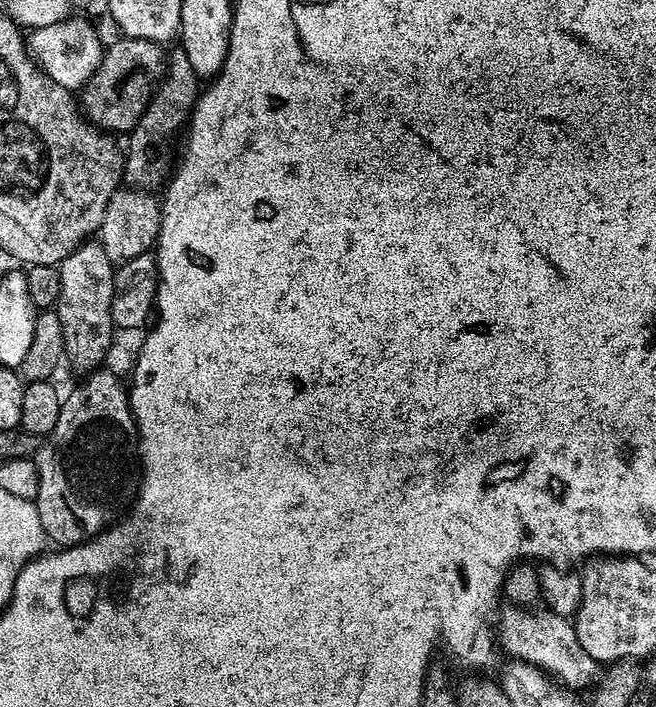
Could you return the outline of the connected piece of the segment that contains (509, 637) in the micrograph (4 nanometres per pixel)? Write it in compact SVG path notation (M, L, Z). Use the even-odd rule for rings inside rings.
M504 606L498 612L498 644L501 649L504 648L509 652L513 661L532 664L539 668L540 671L554 678L557 685L563 686L565 689L584 688L587 684L595 685L598 680L598 665L594 658L590 658L590 654L586 654L586 650L582 650L582 642L578 642L578 634L571 619L556 616L547 610L534 612L527 607Z

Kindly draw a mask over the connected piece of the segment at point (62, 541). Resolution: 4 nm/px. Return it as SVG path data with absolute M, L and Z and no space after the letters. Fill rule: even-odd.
M93 370L83 377L84 380L69 396L63 397L60 413L58 414L58 422L54 422L54 430L50 430L48 435L43 437L43 444L34 455L36 461L36 469L38 470L38 494L34 501L38 510L38 518L40 525L44 531L45 537L49 541L52 540L53 545L59 546L61 549L73 548L75 544L83 544L86 540L91 540L93 536L104 531L109 524L113 523L114 516L112 511L116 508L116 503L120 500L120 495L124 492L124 487L128 484L128 471L134 468L134 456L132 460L132 440L134 441L133 433L130 431L130 425L133 423L132 408L128 405L128 394L125 385L120 385L120 380L112 372L104 372L105 370Z

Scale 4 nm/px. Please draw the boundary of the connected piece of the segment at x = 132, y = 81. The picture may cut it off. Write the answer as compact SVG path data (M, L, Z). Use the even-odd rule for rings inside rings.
M116 38L112 45L109 43L100 64L78 96L88 123L108 134L131 132L152 101L154 85L163 76L165 63L165 49L149 40Z

